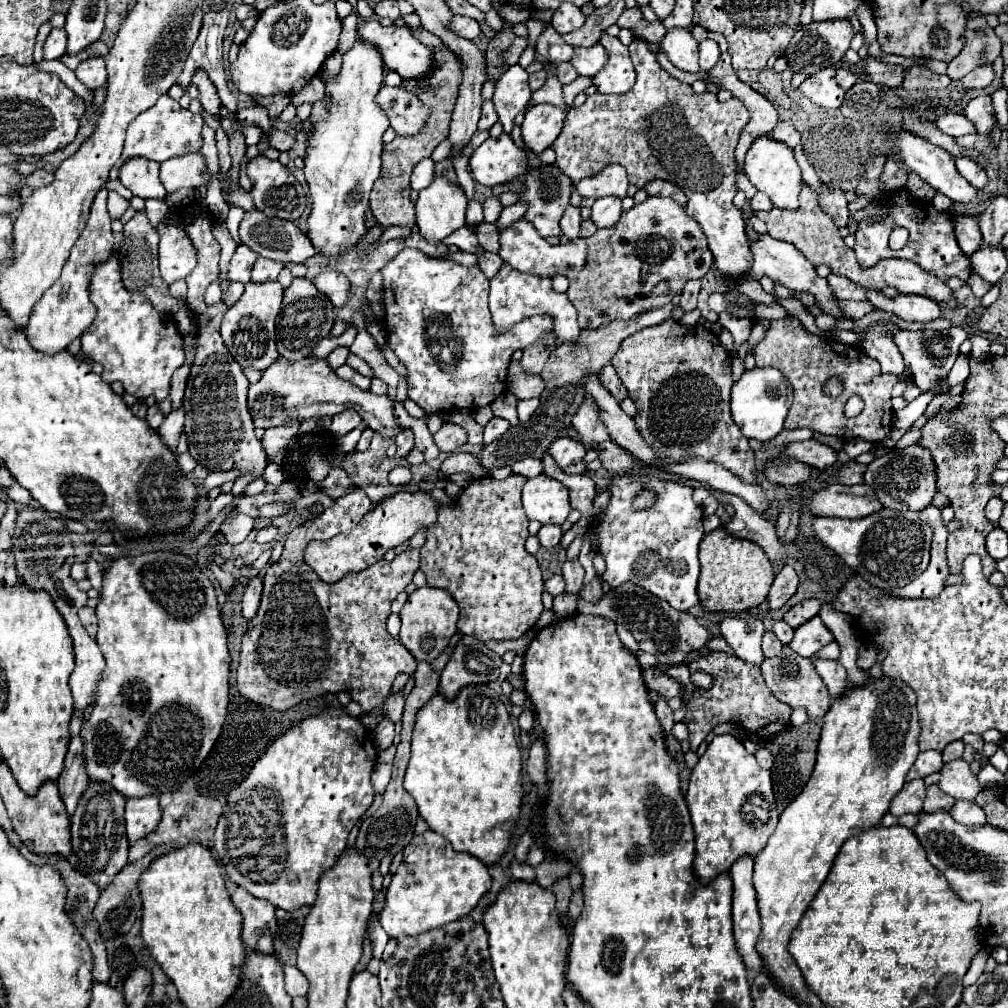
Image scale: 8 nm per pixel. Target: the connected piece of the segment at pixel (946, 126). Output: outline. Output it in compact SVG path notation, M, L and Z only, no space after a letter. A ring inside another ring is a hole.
M951 113L951 115L937 115L935 117L935 125L951 135L951 137L961 137L961 135L967 135L971 131L975 131L975 125L965 117L965 115L957 115L957 113Z

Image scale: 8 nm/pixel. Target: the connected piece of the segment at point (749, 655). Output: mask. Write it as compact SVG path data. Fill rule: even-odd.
M725 617L721 621L721 637L735 649L737 657L761 665L765 661L761 651L761 637L765 627L755 617Z

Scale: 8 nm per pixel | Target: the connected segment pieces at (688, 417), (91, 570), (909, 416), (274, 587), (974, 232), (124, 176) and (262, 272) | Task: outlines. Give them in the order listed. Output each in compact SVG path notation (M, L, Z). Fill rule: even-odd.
M669 319L627 337L611 365L637 405L635 423L641 435L665 463L703 457L723 465L747 483L757 483L753 451L729 411L731 355L711 329L701 325L683 327Z
M89 559L87 561L87 577L89 577L91 585L99 591L101 589L101 583L103 583L103 569L101 569L101 565L95 559Z
M921 393L913 403L909 403L905 409L897 411L895 413L895 427L897 429L909 429L923 413L925 413L925 407L931 403L933 399L933 393Z
M357 489L337 501L331 503L315 521L305 521L303 525L295 527L287 535L287 543L283 549L283 555L277 563L271 563L265 571L265 587L263 587L263 599L257 615L249 621L249 629L243 635L241 643L241 657L237 667L237 687L239 693L249 699L251 703L271 707L275 711L287 711L293 705L315 699L327 693L339 693L345 691L351 695L353 701L357 701L363 709L363 713L369 713L383 705L383 701L389 697L393 681L399 673L415 673L417 661L413 655L397 643L387 633L387 617L391 615L391 601L411 583L415 571L419 569L419 549L409 549L405 553L399 553L391 563L381 559L375 565L367 567L361 573L351 573L343 577L339 583L327 585L323 583L317 573L305 563L303 553L307 543L313 540L327 541L338 533L353 529L361 520L361 517L371 509L371 501L363 489ZM295 619L303 621L299 627L301 631L293 631Z
M955 215L953 221L955 221L955 233L957 233L959 247L963 249L965 255L971 257L971 255L983 245L981 231L979 231L979 227L977 227L977 219L975 219L975 217Z
M129 159L119 169L121 183L141 199L165 199L167 191L159 181L159 163L149 159Z
M257 257L255 265L253 265L253 271L251 271L251 281L255 281L255 283L265 283L265 281L275 281L281 269L283 269L283 265L281 265L281 263Z

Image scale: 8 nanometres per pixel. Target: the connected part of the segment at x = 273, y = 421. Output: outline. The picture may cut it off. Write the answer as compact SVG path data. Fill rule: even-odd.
M279 359L263 373L259 383L249 387L249 413L255 427L261 429L283 425L289 419L305 421L311 417L333 417L347 407L357 409L357 413L369 423L369 427L383 437L391 439L399 431L403 431L403 427L395 421L395 401L389 395L375 395L371 391L359 389L349 381L339 379L325 359L301 359L297 363Z

